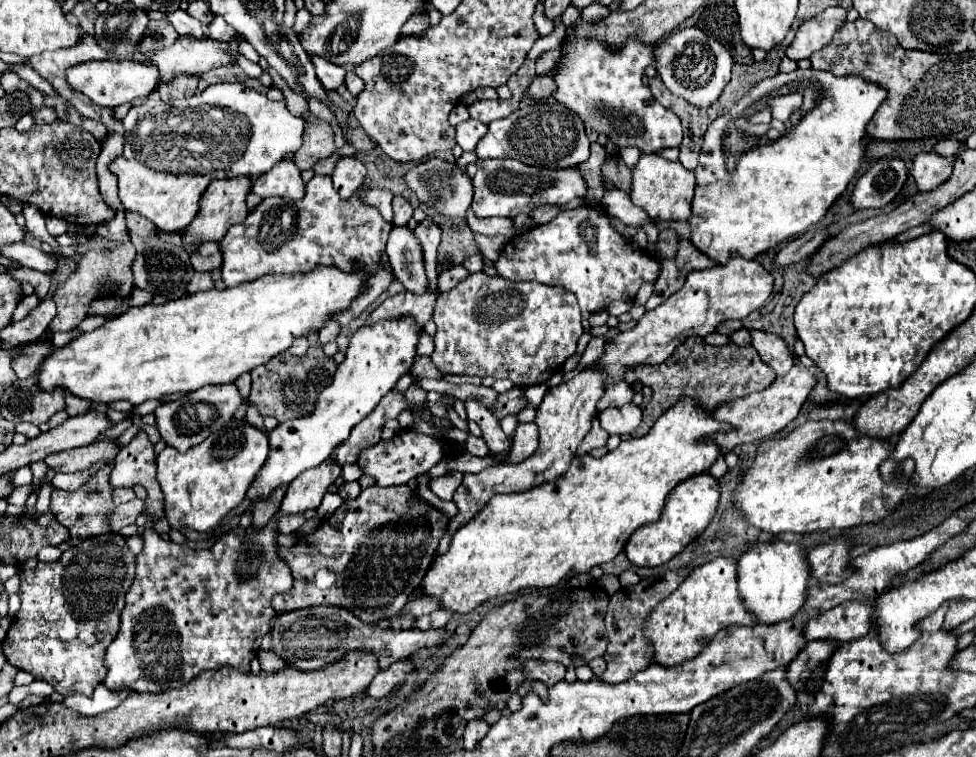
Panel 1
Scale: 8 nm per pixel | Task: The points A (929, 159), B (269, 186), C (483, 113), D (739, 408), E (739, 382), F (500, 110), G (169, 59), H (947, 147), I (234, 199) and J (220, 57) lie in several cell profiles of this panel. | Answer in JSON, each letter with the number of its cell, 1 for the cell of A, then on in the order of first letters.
{"A":1,"B":2,"C":3,"D":4,"E":5,"F":3,"G":6,"H":7,"I":8,"J":6}

